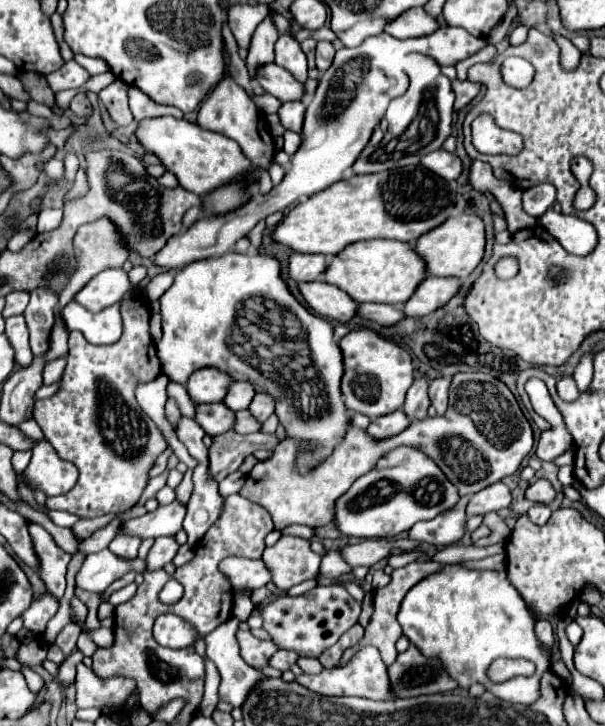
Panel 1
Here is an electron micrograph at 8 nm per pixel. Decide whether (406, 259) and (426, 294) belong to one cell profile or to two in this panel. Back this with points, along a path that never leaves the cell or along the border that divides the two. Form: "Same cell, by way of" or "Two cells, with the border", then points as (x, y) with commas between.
Two cells, with the border (402, 306), (407, 301), (410, 301), (419, 285), (422, 285), (428, 276)

